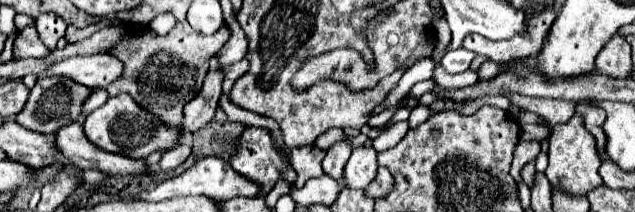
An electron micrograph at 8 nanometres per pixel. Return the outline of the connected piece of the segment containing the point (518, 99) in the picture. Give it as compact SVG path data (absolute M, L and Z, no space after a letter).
M510 95L510 99L520 105L526 111L542 115L552 127L562 125L570 121L572 117L572 103L570 101L558 101L558 99L534 99L534 97L522 97L522 95Z

